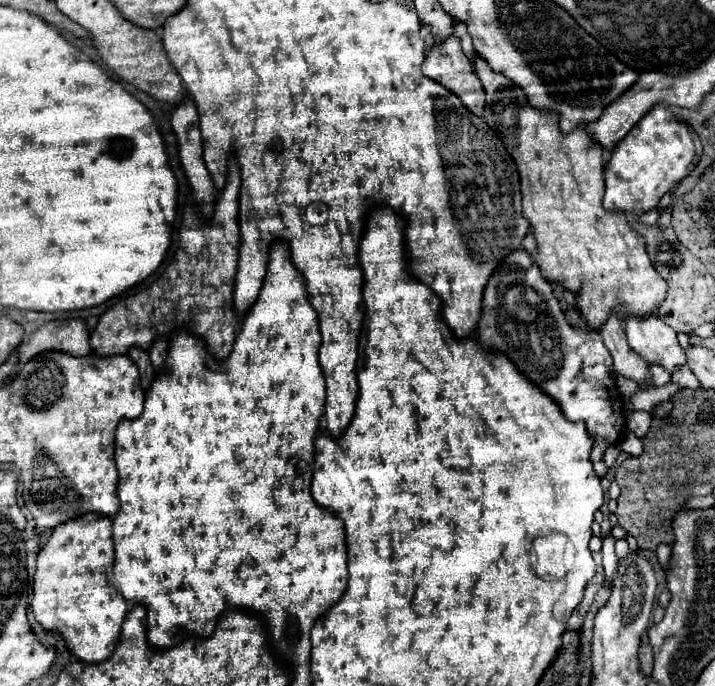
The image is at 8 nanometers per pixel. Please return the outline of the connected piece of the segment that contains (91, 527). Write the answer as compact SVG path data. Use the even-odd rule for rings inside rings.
M95 512L55 526L37 554L31 600L35 618L43 628L61 632L67 648L83 662L101 662L113 654L127 616L127 600L117 588L109 588L111 570L111 518Z

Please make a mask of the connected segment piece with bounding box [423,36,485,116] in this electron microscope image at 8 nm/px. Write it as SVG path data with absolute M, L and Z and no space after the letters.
M447 36L435 42L425 56L423 74L457 94L475 116L483 116L485 92L479 78L473 74L471 60L461 50L459 38Z

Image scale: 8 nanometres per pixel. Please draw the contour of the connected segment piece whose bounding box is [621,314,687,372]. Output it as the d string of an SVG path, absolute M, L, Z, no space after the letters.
M657 314L643 316L623 316L621 318L629 346L647 362L665 366L667 372L673 372L675 366L685 364L685 352L677 342L675 330L667 326Z

